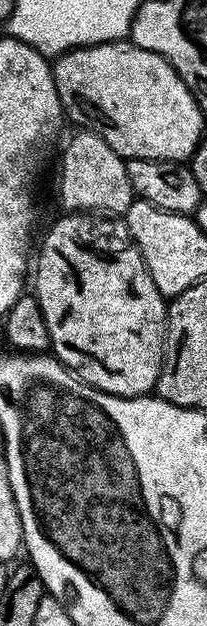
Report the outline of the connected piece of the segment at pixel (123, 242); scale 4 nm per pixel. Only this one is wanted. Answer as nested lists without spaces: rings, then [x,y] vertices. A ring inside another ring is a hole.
[[[64,213],[44,235],[40,256],[35,256],[34,294],[50,333],[50,351],[81,383],[108,395],[139,399],[153,390],[164,364],[168,309],[166,296],[158,293],[154,277],[146,269],[140,251],[128,234],[125,220],[100,213]]]

